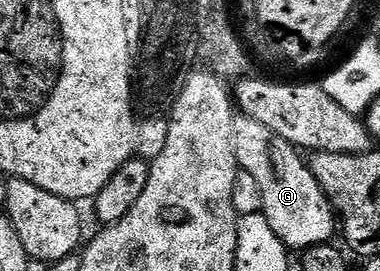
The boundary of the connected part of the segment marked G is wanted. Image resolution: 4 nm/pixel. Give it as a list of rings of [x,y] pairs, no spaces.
[[[236,116],[233,123],[233,147],[239,168],[249,171],[261,187],[263,212],[273,227],[273,235],[291,251],[312,249],[317,245],[328,244],[337,233],[337,213],[331,200],[311,174],[310,164],[302,161],[300,150],[290,145],[281,135],[269,131],[253,119]]]

